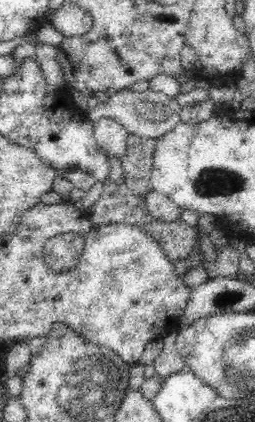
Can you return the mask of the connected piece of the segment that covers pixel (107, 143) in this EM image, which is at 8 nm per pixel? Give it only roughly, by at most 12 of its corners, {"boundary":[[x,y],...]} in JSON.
{"boundary":[[118,121],[94,122],[95,141],[107,157],[122,158],[128,132]]}

